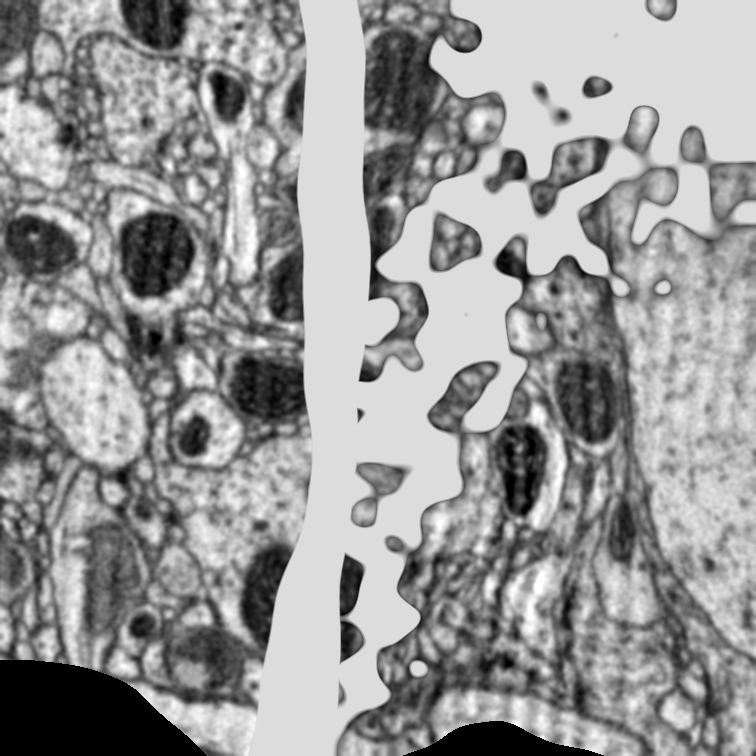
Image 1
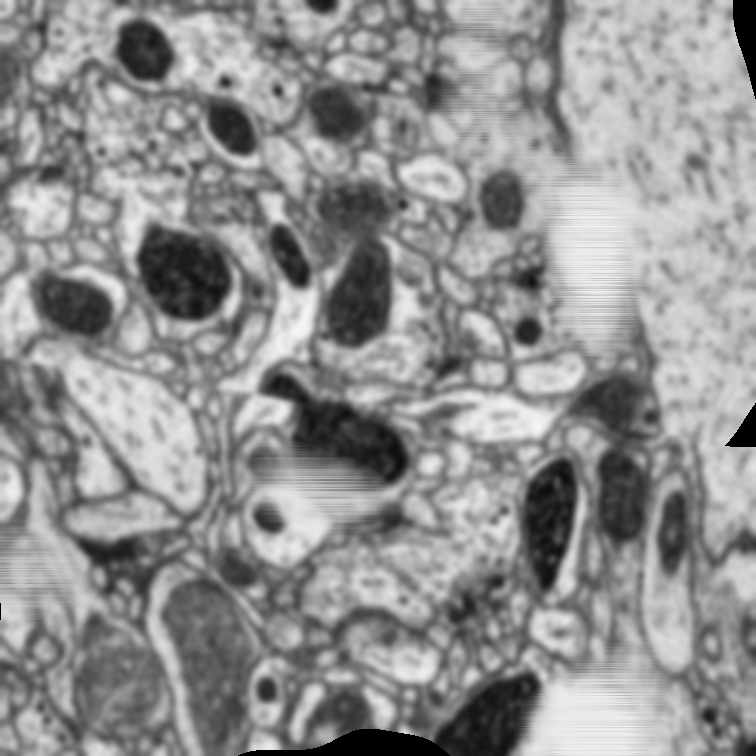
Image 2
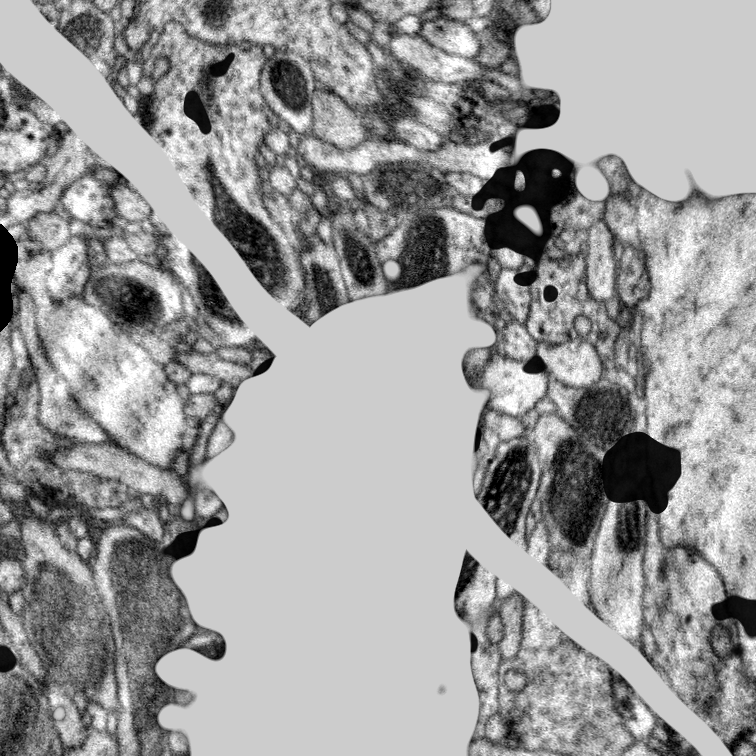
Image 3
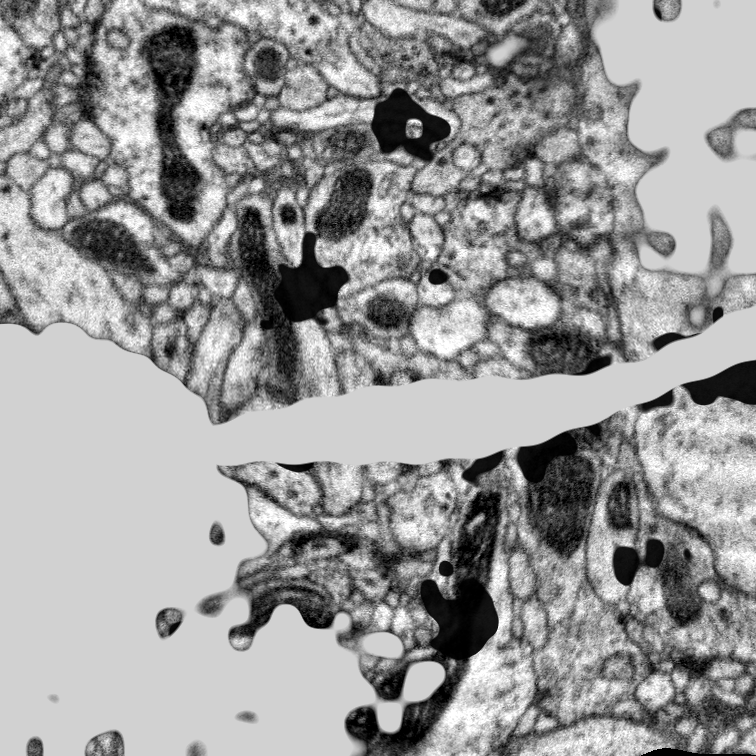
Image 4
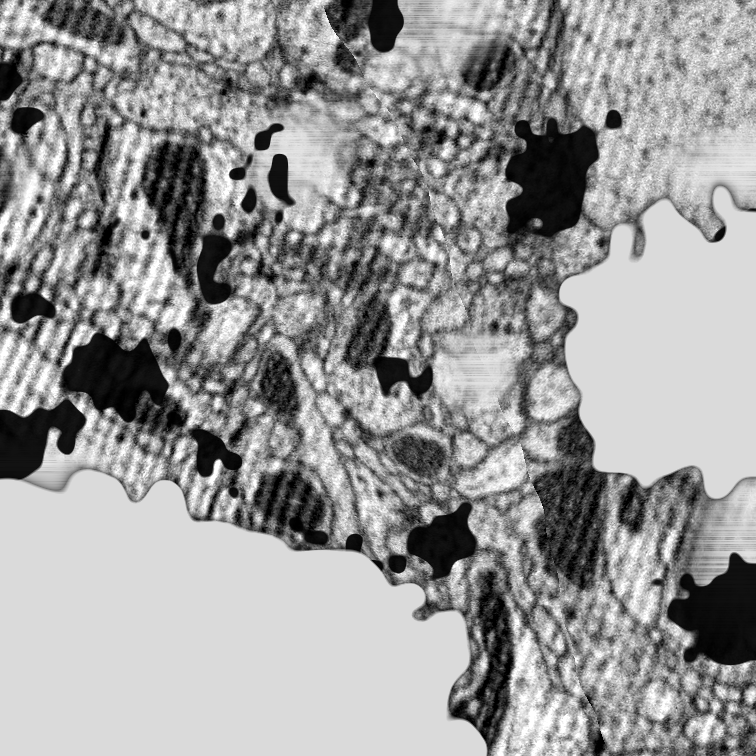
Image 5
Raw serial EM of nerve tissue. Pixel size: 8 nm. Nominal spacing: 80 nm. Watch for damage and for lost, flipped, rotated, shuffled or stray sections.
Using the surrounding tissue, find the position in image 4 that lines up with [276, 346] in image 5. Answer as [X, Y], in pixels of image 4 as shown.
[257, 214]

